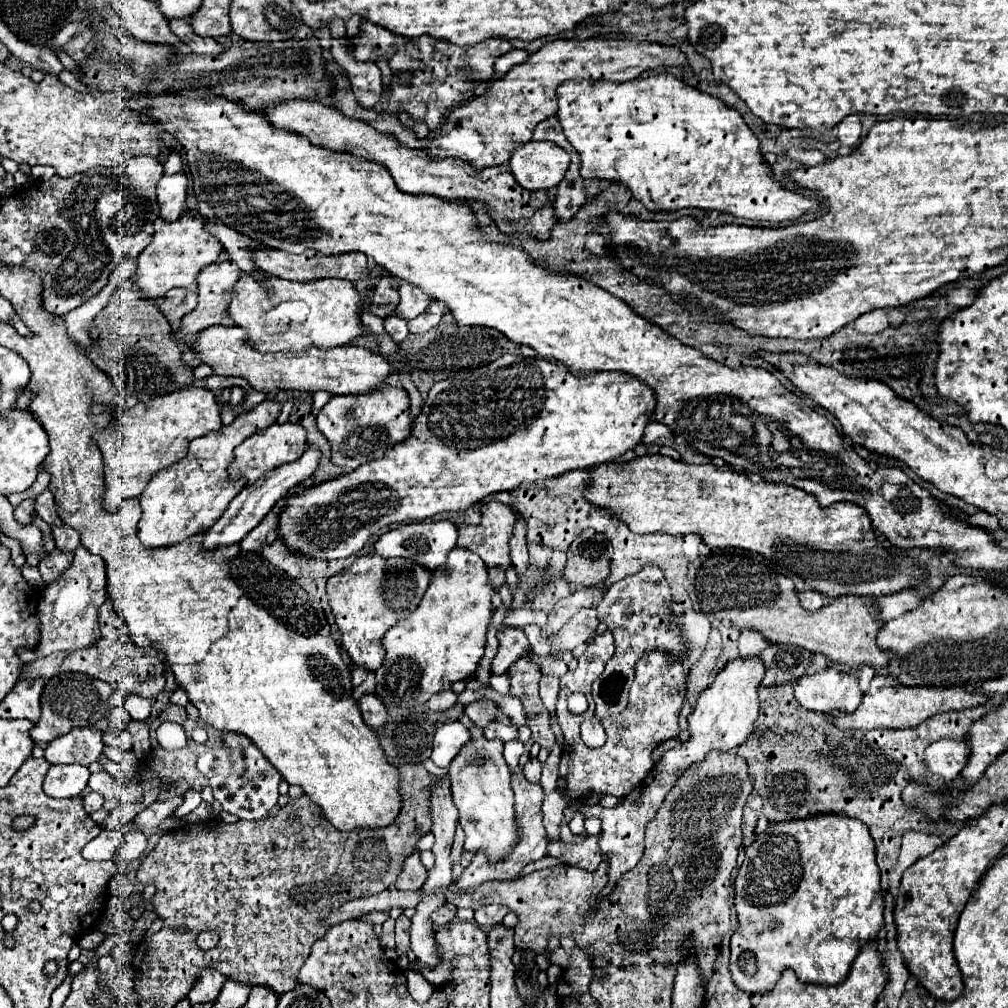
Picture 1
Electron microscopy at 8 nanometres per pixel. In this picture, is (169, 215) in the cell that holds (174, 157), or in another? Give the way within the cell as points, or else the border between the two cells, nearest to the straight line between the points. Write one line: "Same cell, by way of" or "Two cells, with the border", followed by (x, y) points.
Two cells, with the border (164, 174), (174, 175), (175, 173), (184, 171)

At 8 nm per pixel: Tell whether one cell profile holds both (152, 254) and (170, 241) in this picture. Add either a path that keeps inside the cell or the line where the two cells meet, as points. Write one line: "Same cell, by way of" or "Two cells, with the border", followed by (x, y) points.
Same cell, by way of (159, 244)

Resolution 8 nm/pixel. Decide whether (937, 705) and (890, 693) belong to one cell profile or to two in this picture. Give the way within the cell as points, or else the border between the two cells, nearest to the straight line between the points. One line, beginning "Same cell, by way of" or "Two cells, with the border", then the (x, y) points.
Same cell, by way of (895, 699)

